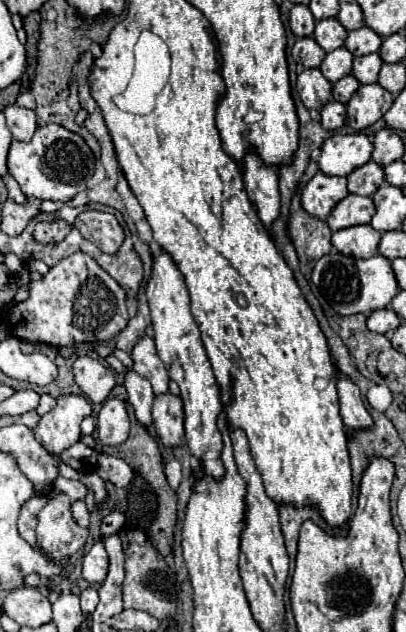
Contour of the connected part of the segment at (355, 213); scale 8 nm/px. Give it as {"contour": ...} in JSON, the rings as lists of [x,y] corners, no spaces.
{"contour":[[[348,195],[332,209],[332,213],[326,221],[328,221],[328,227],[332,231],[338,231],[338,229],[370,223],[374,213],[376,213],[376,207],[374,207],[370,197]]]}

